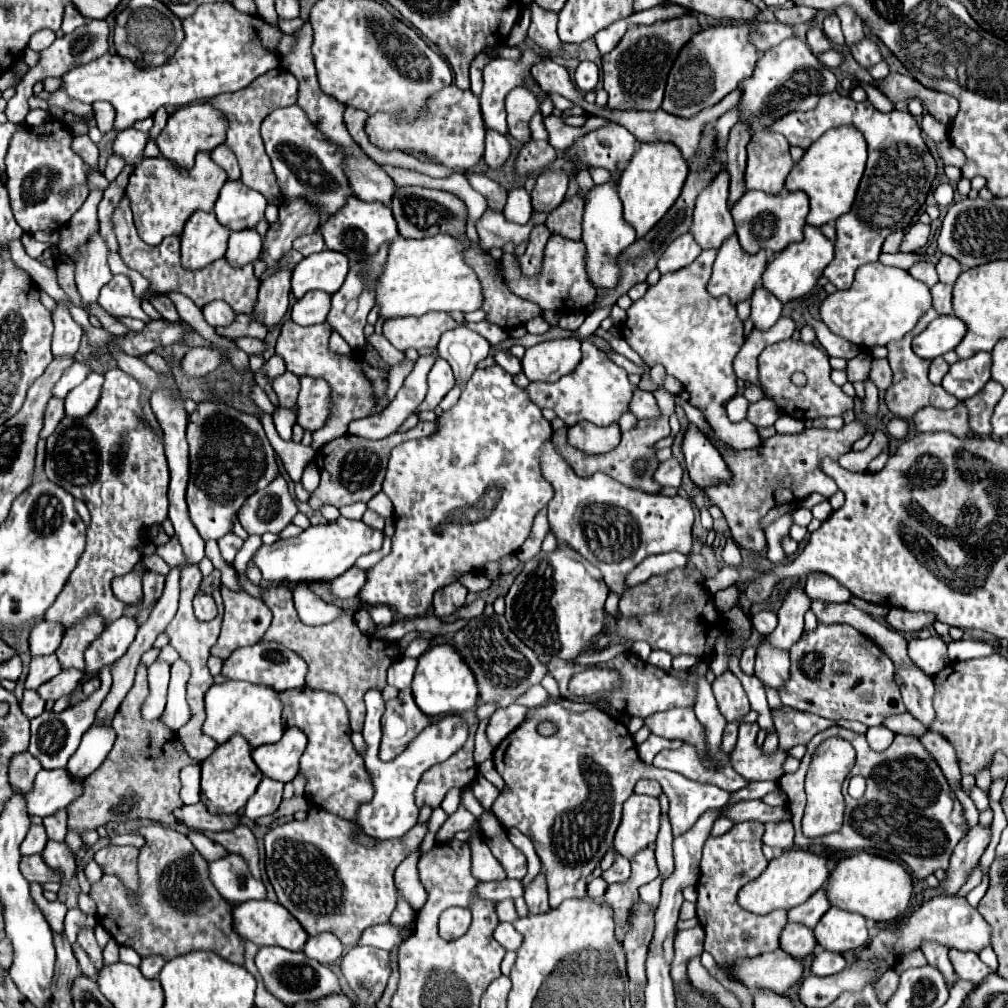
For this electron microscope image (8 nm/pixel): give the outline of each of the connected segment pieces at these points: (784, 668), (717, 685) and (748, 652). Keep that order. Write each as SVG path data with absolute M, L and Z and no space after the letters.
M765 639L757 645L755 675L769 687L779 689L789 679L789 653L785 649L773 649L765 645Z
M725 671L721 677L713 681L713 693L719 703L719 709L727 721L741 719L751 711L749 699L741 687L741 681L731 673Z
M745 647L741 655L741 669L747 675L753 675L753 663L755 663L755 647Z

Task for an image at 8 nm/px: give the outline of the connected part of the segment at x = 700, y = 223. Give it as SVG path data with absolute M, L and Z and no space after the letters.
M729 173L717 175L709 187L697 197L691 235L703 249L719 249L721 243L735 233L729 213Z

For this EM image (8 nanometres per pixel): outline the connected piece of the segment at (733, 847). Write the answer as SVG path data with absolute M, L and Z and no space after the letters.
M743 821L741 825L729 829L725 835L709 837L703 847L701 875L697 881L697 919L705 929L705 951L709 951L717 965L723 969L729 967L735 959L775 951L779 947L779 933L787 923L787 911L755 915L741 909L737 903L737 891L749 881L757 879L767 867L767 859L761 851L763 831L763 823Z

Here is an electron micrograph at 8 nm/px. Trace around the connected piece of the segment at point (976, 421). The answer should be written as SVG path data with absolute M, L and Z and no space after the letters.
M991 379L979 391L979 395L963 401L963 405L969 409L969 427L973 429L973 433L977 433L977 435L989 435L991 433L993 407L997 405L997 401L1001 399L1003 393L1005 393L1005 389L997 381Z

